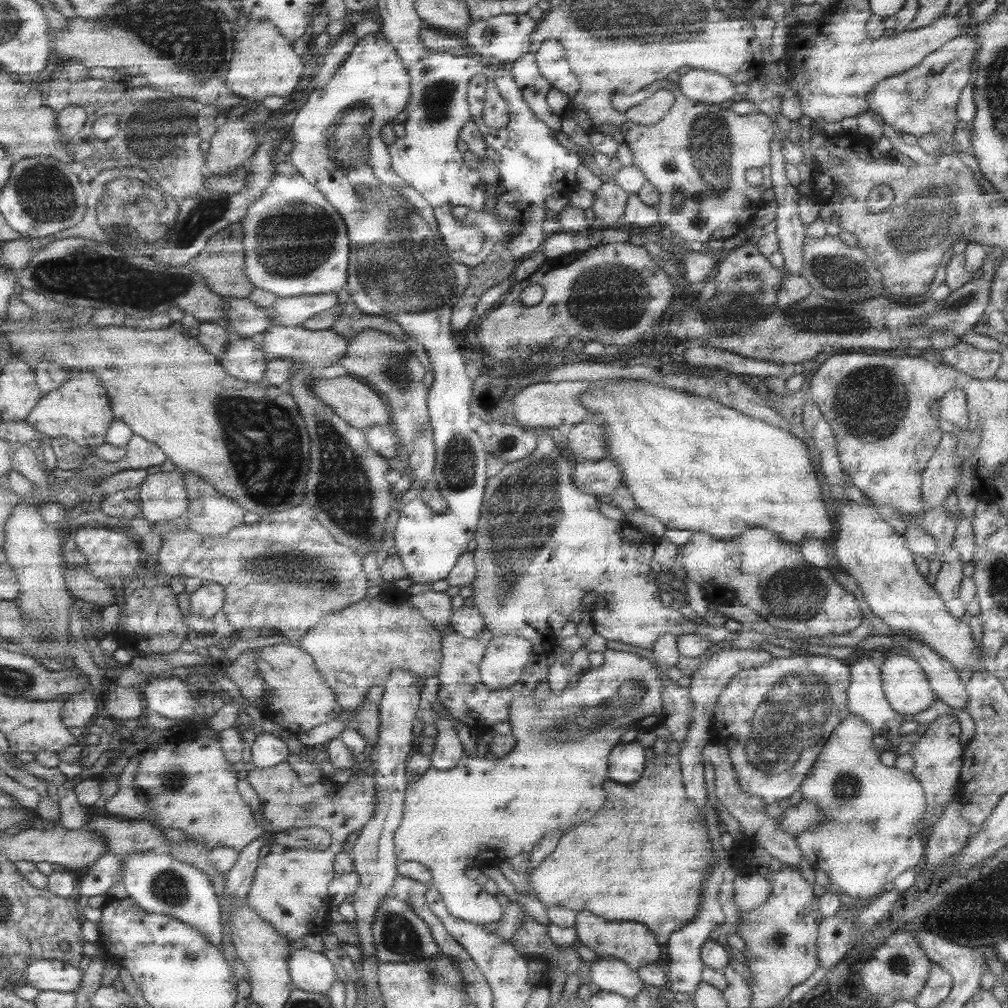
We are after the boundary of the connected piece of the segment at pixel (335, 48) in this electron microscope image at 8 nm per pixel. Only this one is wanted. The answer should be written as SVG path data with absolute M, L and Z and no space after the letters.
M355 33L345 34L335 39L331 51L323 56L324 65L319 70L317 76L310 80L312 88L323 89L336 75L337 72L345 65L350 58L351 52L359 45L361 38Z

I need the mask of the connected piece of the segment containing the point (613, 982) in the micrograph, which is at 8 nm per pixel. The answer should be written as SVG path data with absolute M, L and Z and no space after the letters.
M598 957L596 963L590 963L591 986L624 998L634 998L644 991L643 980L635 970L616 958Z

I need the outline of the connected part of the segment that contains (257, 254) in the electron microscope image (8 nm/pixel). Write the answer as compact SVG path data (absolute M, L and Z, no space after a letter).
M280 174L274 176L266 195L252 205L242 226L246 230L244 246L247 249L247 273L257 288L275 292L282 299L288 299L340 294L348 286L352 242L347 221L328 201L326 195L302 174L292 177Z

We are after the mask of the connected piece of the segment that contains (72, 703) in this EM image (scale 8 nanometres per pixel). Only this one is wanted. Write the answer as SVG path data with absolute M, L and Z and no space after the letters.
M91 690L73 694L66 702L63 718L68 727L86 727L95 720L98 715L98 700Z

